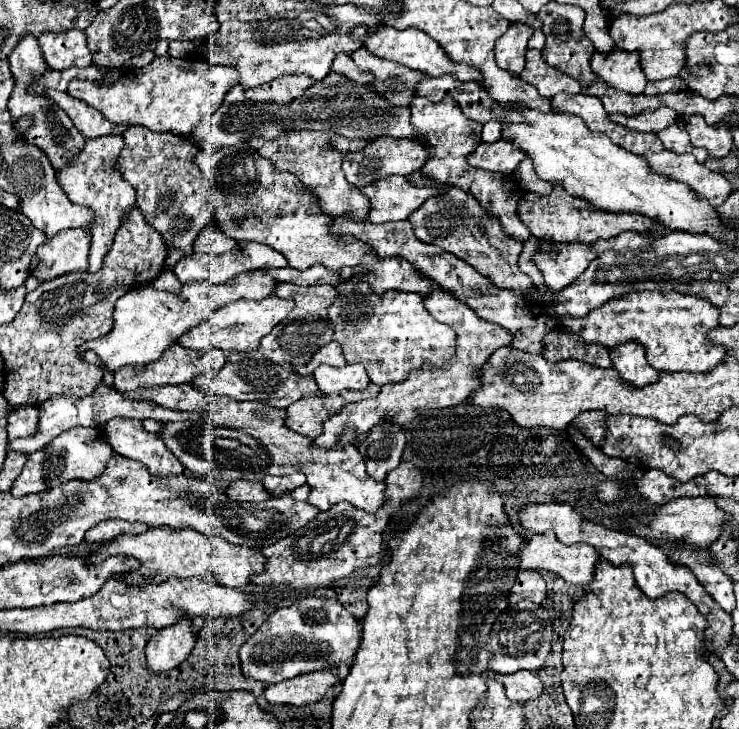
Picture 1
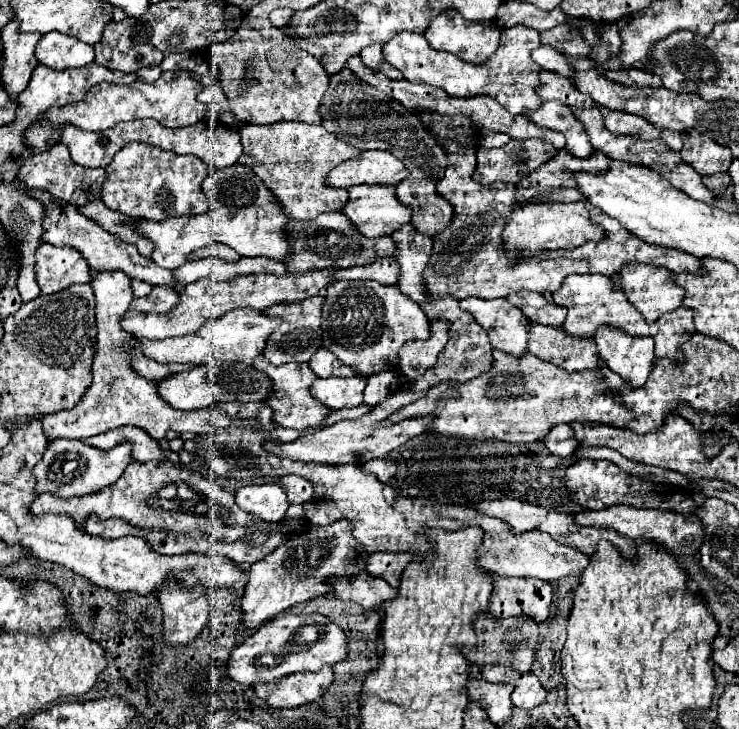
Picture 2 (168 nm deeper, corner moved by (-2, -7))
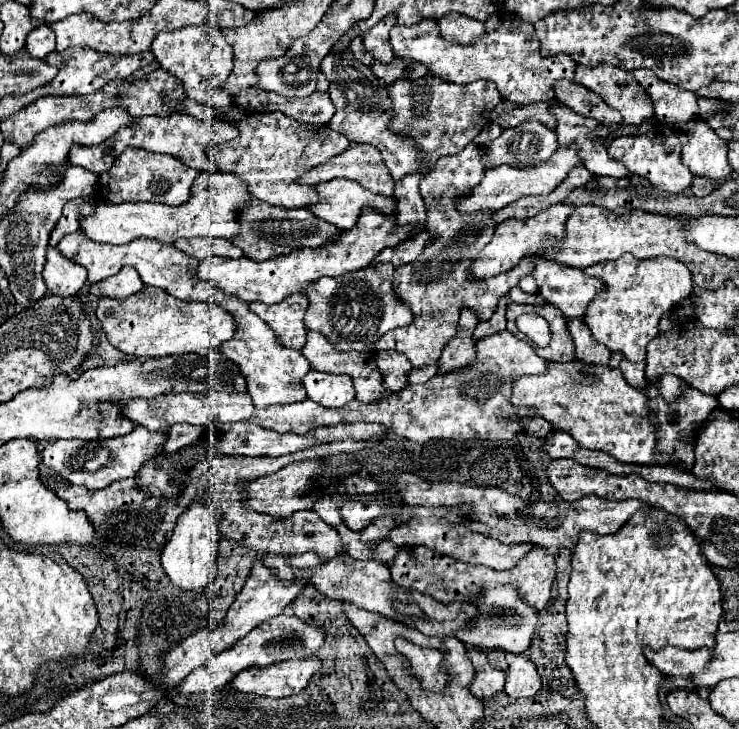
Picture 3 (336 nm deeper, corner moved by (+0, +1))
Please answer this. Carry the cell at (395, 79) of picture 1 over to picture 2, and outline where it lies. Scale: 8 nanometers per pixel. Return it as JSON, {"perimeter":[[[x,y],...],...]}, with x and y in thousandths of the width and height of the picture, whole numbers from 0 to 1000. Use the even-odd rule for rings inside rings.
{"perimeter":[[[505,59],[497,67],[491,67],[488,70],[488,81],[491,81],[491,86],[497,92],[502,92],[505,97],[516,97],[518,103],[526,103],[529,108],[543,108],[545,106],[535,92],[529,92],[526,86],[521,86],[521,81],[516,75],[516,59]]]}

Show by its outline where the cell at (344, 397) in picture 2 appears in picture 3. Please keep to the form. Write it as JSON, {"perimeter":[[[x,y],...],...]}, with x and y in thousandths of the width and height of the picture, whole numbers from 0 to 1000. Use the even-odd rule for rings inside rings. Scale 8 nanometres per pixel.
{"perimeter":[[[421,506],[410,517],[410,528],[415,534],[415,545],[434,558],[464,558],[480,547],[478,520],[470,514],[434,512]]]}

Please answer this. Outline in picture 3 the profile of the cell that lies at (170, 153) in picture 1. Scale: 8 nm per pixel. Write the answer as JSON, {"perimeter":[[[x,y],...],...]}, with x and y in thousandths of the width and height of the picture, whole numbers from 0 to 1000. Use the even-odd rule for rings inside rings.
{"perimeter":[[[169,204],[153,224],[147,235],[137,240],[137,270],[156,281],[175,276],[202,276],[242,281],[258,270],[258,257],[272,235],[253,229],[240,215],[202,210],[196,204]]]}

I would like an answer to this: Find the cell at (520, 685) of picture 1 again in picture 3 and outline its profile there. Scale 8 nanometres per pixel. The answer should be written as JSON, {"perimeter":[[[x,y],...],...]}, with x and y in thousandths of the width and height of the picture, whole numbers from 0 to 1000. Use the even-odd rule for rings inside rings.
{"perimeter":[[[667,890],[659,896],[662,904],[667,904],[667,912],[686,923],[683,934],[683,951],[689,956],[705,959],[705,956],[721,956],[732,945],[732,929],[724,918],[724,912],[697,896],[686,896],[678,890]]]}

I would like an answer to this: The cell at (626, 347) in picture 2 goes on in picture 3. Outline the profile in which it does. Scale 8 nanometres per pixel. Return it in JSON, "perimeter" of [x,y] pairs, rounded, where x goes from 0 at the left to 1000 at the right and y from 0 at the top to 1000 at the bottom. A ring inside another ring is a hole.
{"perimeter":[[[848,347],[838,355],[813,358],[789,372],[794,377],[816,383],[816,388],[821,391],[821,399],[805,407],[789,440],[797,446],[802,462],[811,471],[824,476],[827,481],[840,484],[857,498],[873,495],[876,471],[892,460],[894,432],[924,413],[938,394],[932,369],[916,355],[897,350],[884,355],[862,355]]]}

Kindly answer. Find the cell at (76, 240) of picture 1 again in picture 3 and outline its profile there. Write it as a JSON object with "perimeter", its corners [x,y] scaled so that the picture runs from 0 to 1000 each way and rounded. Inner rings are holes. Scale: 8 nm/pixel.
{"perimeter":[[[66,339],[58,383],[66,402],[91,407],[91,405],[101,405],[112,394],[112,388],[118,385],[118,369],[91,355],[85,347],[80,347],[80,342]]]}

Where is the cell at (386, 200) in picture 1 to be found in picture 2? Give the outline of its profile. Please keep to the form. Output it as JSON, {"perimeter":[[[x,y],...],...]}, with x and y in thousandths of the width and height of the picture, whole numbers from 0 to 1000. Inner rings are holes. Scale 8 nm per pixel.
{"perimeter":[[[483,254],[478,259],[470,259],[472,273],[464,284],[461,292],[472,298],[478,311],[494,322],[494,325],[516,325],[516,322],[529,322],[540,311],[556,303],[556,287],[535,270],[535,257],[518,257],[518,254]]]}

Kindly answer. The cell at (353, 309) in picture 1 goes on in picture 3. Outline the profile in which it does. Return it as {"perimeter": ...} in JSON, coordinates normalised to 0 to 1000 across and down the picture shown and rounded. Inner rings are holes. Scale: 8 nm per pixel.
{"perimeter":[[[529,361],[499,364],[486,374],[470,374],[464,380],[437,380],[415,396],[418,424],[413,446],[421,454],[432,454],[448,468],[456,481],[507,481],[507,471],[518,457],[543,446],[556,446],[559,427],[537,407],[532,391],[535,366]]]}

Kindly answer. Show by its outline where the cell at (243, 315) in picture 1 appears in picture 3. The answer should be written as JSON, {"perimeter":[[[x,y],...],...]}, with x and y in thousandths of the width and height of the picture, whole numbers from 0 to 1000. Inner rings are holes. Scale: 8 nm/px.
{"perimeter":[[[202,391],[166,413],[137,407],[129,429],[139,446],[139,454],[145,457],[145,468],[169,487],[183,490],[223,490],[253,484],[275,487],[284,479],[299,476],[321,457],[318,432],[302,421],[275,413],[245,413],[221,396]]]}

